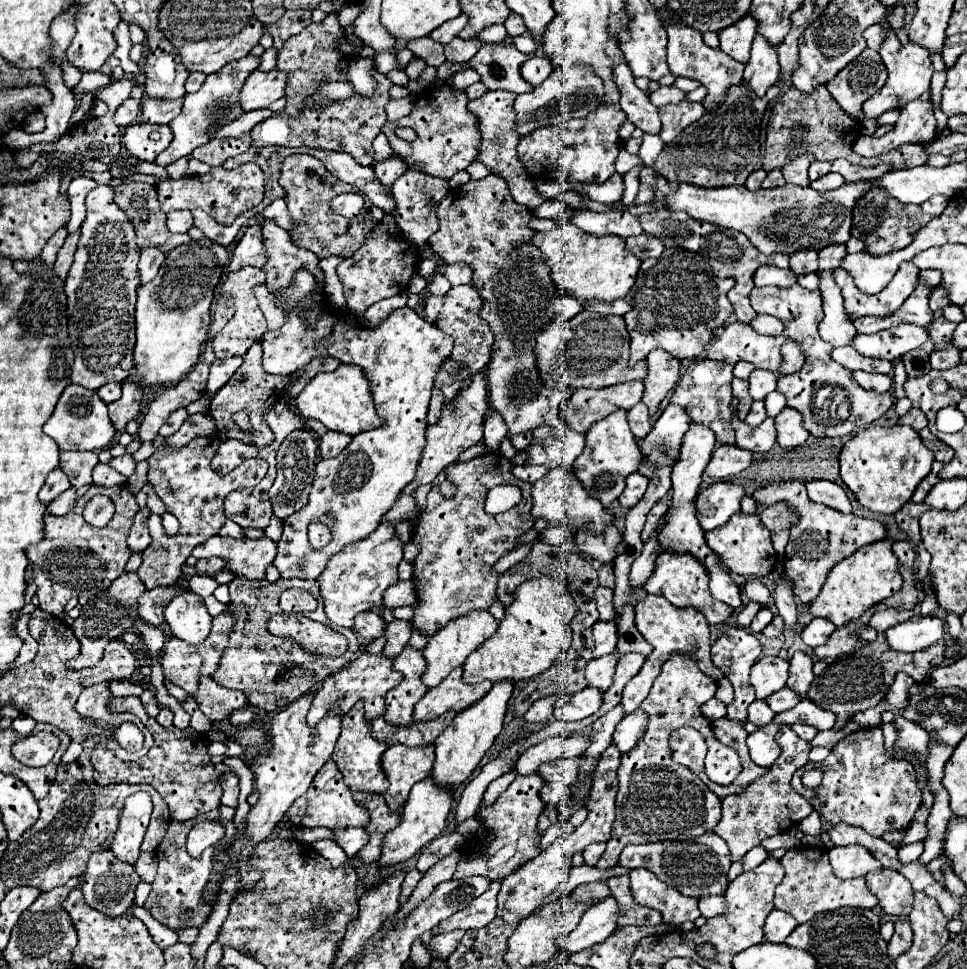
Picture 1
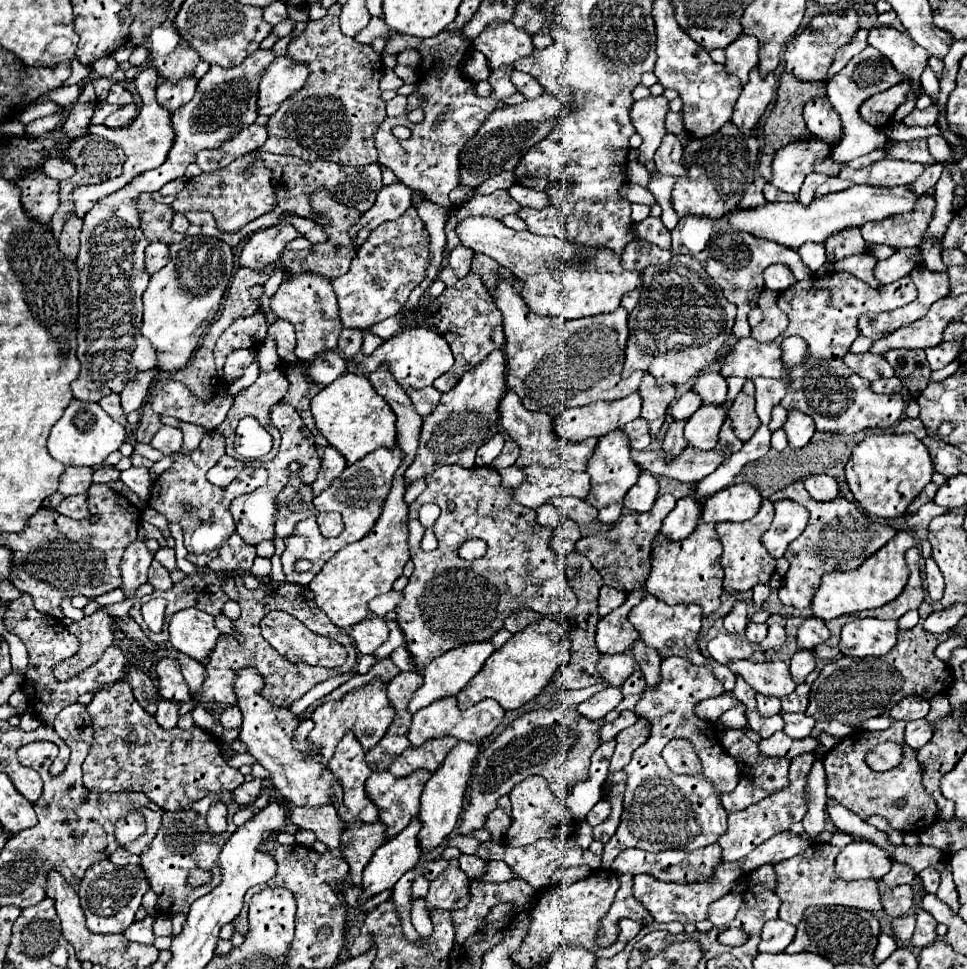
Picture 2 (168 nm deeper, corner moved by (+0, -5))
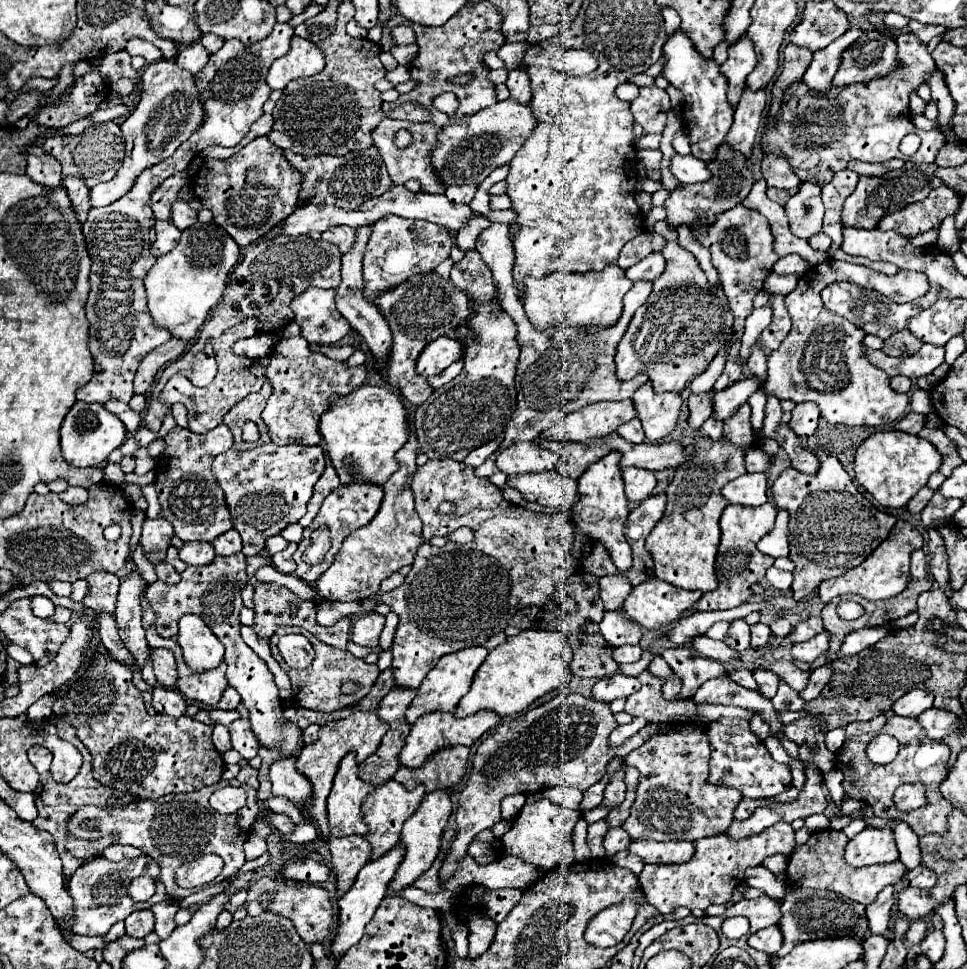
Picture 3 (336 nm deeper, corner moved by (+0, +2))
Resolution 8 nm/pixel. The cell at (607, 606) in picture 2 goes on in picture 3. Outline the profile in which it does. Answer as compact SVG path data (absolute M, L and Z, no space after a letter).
M622 574L604 576L604 578L598 580L598 586L600 586L600 598L604 600L606 610L622 608L622 602L626 600L626 596L632 590L630 582Z

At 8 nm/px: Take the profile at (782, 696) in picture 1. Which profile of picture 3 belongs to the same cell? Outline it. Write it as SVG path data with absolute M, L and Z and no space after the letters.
M824 664L824 666L816 668L816 670L812 672L812 676L810 676L810 682L808 682L806 690L802 690L800 696L802 696L804 700L814 700L814 698L818 698L820 692L824 690L824 686L826 686L830 680L832 680L832 666L830 666L830 664Z

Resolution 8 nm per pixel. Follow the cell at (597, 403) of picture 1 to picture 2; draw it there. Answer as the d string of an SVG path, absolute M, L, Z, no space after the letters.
M638 393L616 401L596 401L586 407L572 407L554 417L554 431L564 441L602 437L640 417L640 407L642 401Z

